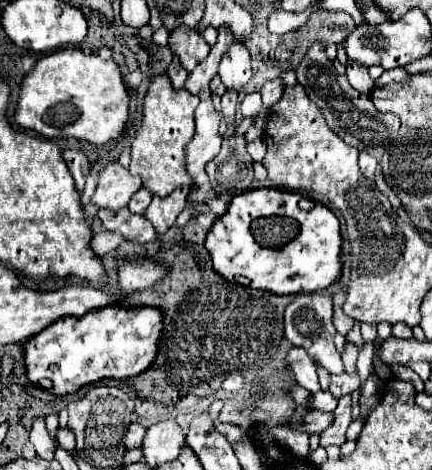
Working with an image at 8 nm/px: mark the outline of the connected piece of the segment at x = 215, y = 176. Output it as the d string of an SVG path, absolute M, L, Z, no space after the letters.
M243 136L223 140L221 152L207 164L209 180L217 194L241 194L253 180L253 158L245 148Z

